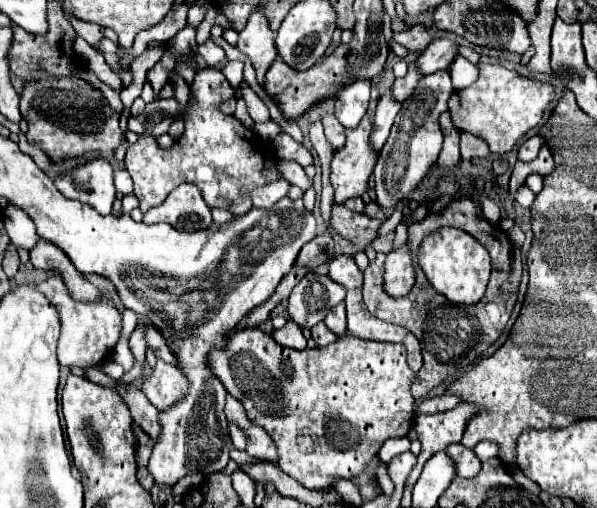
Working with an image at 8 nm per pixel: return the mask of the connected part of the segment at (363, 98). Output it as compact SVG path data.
M353 75L351 83L339 89L339 95L335 95L335 115L343 127L357 127L369 105L369 89L369 79L355 79Z

